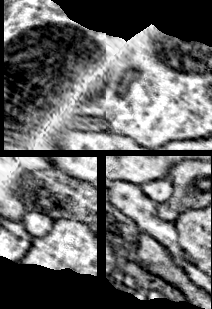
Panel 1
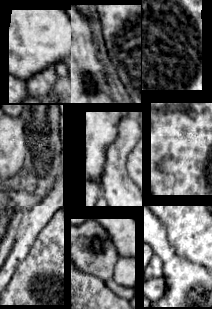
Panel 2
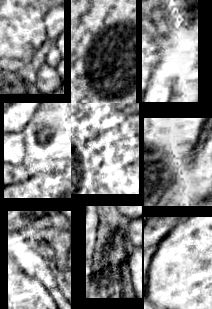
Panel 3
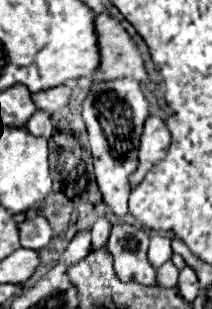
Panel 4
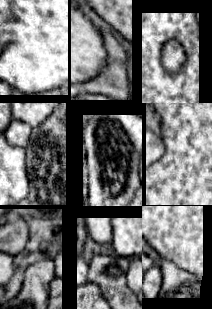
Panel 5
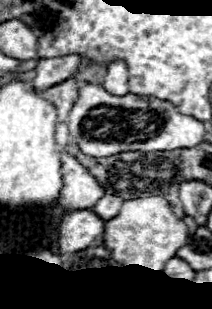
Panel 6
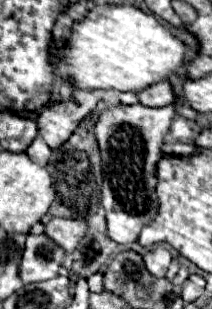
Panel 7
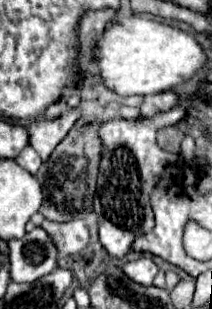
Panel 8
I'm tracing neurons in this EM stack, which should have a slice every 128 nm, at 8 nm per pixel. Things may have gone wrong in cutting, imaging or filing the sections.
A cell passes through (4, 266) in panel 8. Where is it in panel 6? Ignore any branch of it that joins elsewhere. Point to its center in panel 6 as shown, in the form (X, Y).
(204, 250)

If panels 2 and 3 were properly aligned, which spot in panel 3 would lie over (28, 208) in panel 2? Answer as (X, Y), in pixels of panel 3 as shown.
(48, 247)

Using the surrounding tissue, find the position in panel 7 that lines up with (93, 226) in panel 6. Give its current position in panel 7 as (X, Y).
(15, 135)

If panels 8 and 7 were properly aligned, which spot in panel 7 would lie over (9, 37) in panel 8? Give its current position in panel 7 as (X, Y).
(19, 34)

